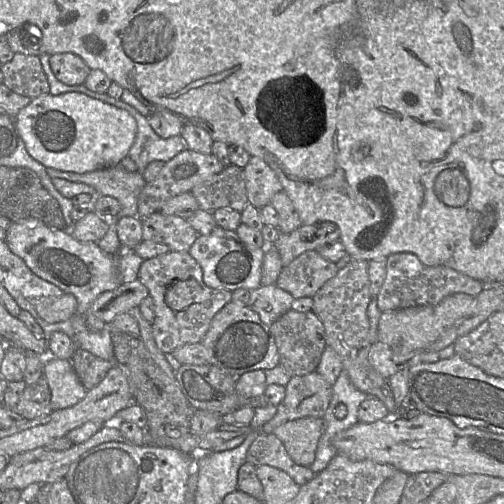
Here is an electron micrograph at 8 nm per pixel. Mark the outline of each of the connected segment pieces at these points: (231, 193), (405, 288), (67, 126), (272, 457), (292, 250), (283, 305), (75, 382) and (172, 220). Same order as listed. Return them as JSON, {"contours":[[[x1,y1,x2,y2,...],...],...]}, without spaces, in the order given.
{"contours":[[[233,164,195,186,191,193,200,209,211,213,219,208,231,208,241,213,249,203,243,169]],[[397,252,389,255,386,258,386,275,385,275,385,280,383,282,383,285,381,286,381,289,379,291,379,294,377,295,377,305,378,308,381,312,386,312,386,311,392,311,392,310,400,310,400,309,405,309,409,307,415,307,415,306,426,306,426,305,436,305,440,301,442,301,445,297,453,295,455,293,466,293,469,295,473,295,476,297,484,288,486,285,489,285,490,283,483,283,479,280,473,279,463,273,460,273,452,268,449,268,447,266,427,266,424,265,419,258,411,252]],[[81,92,42,94,14,118,28,153,46,168,85,173,115,166,126,157,137,134,137,122,126,110]],[[259,434,247,451,246,462,255,467,267,465,283,470,300,486,316,475,309,467,296,464,274,434]],[[333,222,302,225,290,233,280,233,273,246,278,250,283,267,308,250,317,250,340,239,339,227]],[[277,285,260,286,251,290,247,306,259,315,263,323,271,326,292,309,293,300,290,293]],[[46,358,43,377,50,390,53,411,72,407,86,396,87,391,69,360]],[[155,212,141,219,143,240,167,245,170,251,189,252,200,235,187,219]]]}

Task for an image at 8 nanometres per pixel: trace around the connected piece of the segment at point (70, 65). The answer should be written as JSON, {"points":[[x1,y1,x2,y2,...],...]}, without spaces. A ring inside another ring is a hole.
{"points":[[71,52,50,55,49,60,56,78,66,85,84,84,91,71,80,56]]}

